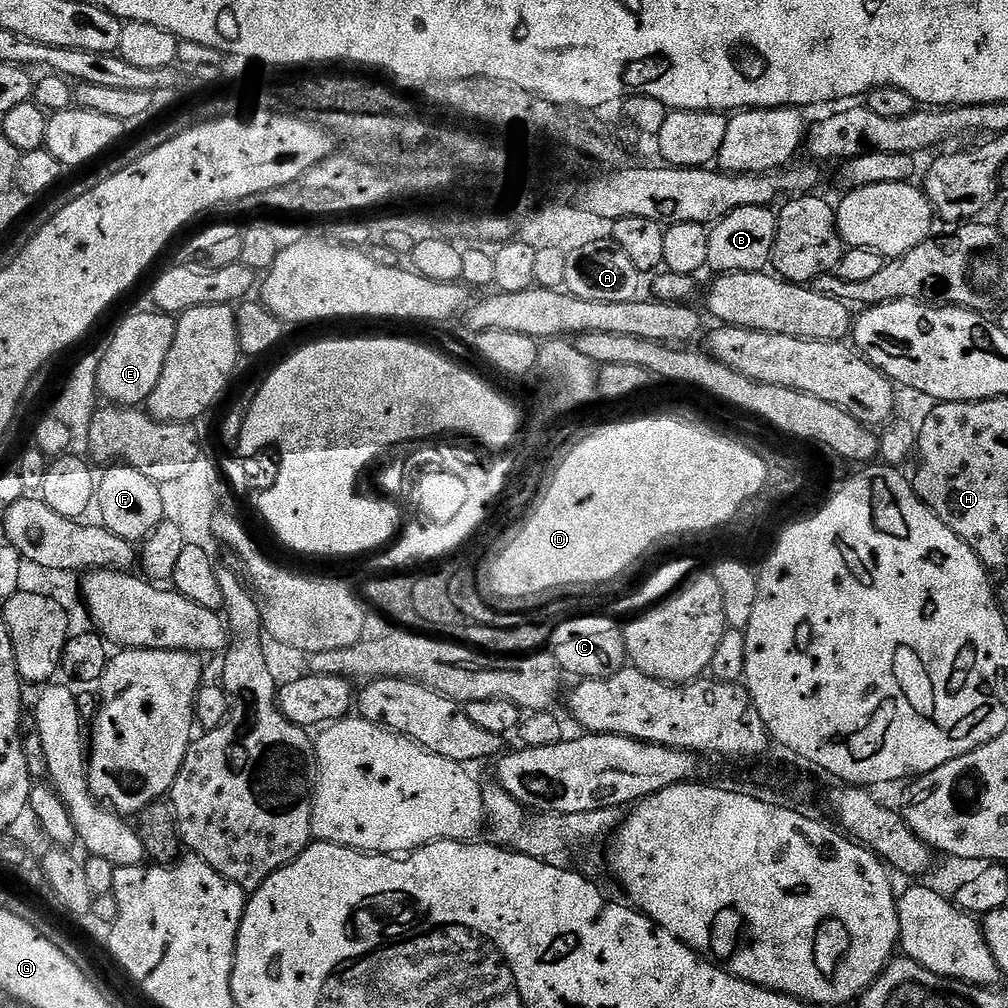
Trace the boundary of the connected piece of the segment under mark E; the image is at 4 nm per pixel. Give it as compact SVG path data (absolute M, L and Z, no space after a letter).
M159 310L152 312L136 312L128 316L116 328L112 341L103 349L100 369L97 372L97 386L99 395L104 396L112 406L140 406L148 399L148 395L158 386L158 378L162 378L162 366L166 366L166 354L170 354L170 346L174 346L174 334L176 333L176 320L171 315Z

